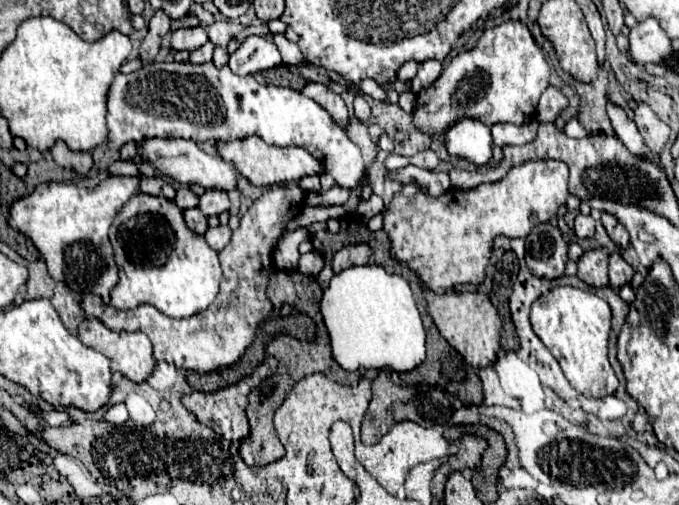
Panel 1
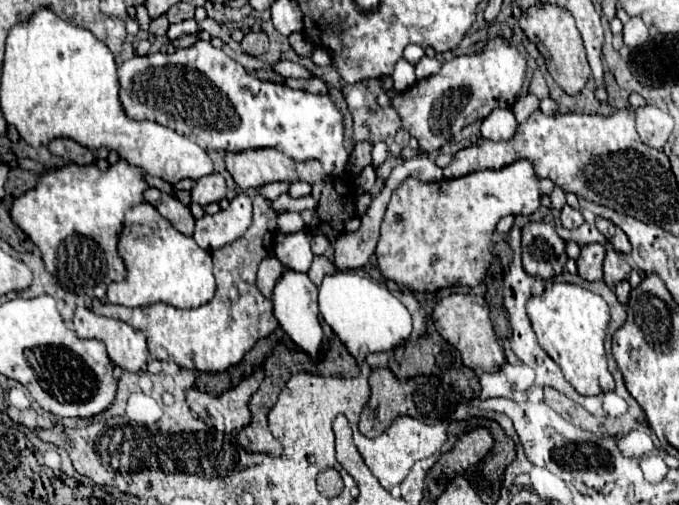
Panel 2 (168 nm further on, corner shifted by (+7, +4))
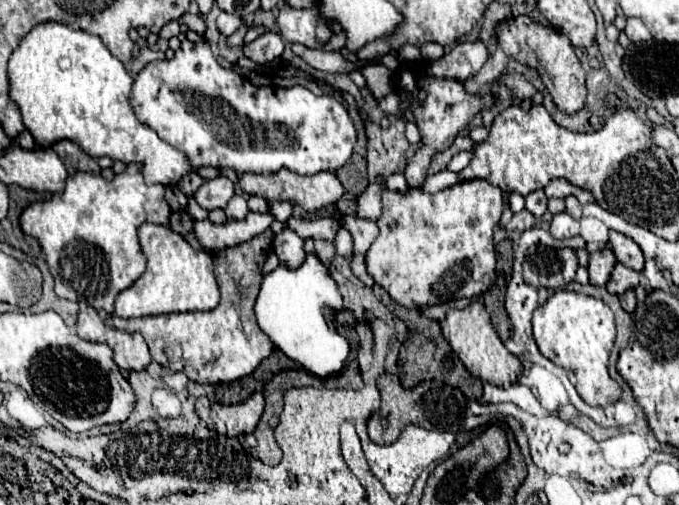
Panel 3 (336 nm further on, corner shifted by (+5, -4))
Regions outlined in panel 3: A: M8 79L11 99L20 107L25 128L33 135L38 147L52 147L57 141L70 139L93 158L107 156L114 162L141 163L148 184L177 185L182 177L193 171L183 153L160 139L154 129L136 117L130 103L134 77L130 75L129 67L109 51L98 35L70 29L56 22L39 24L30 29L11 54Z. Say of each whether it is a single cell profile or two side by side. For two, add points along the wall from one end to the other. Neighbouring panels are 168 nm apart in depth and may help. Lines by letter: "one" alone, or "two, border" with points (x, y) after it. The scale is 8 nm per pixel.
A: one

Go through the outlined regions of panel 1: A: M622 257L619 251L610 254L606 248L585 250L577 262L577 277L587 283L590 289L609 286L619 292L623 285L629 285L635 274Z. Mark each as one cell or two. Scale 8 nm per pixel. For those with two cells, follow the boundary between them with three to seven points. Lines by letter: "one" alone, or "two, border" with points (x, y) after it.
A: two, border (609, 253), (607, 266), (609, 285)

